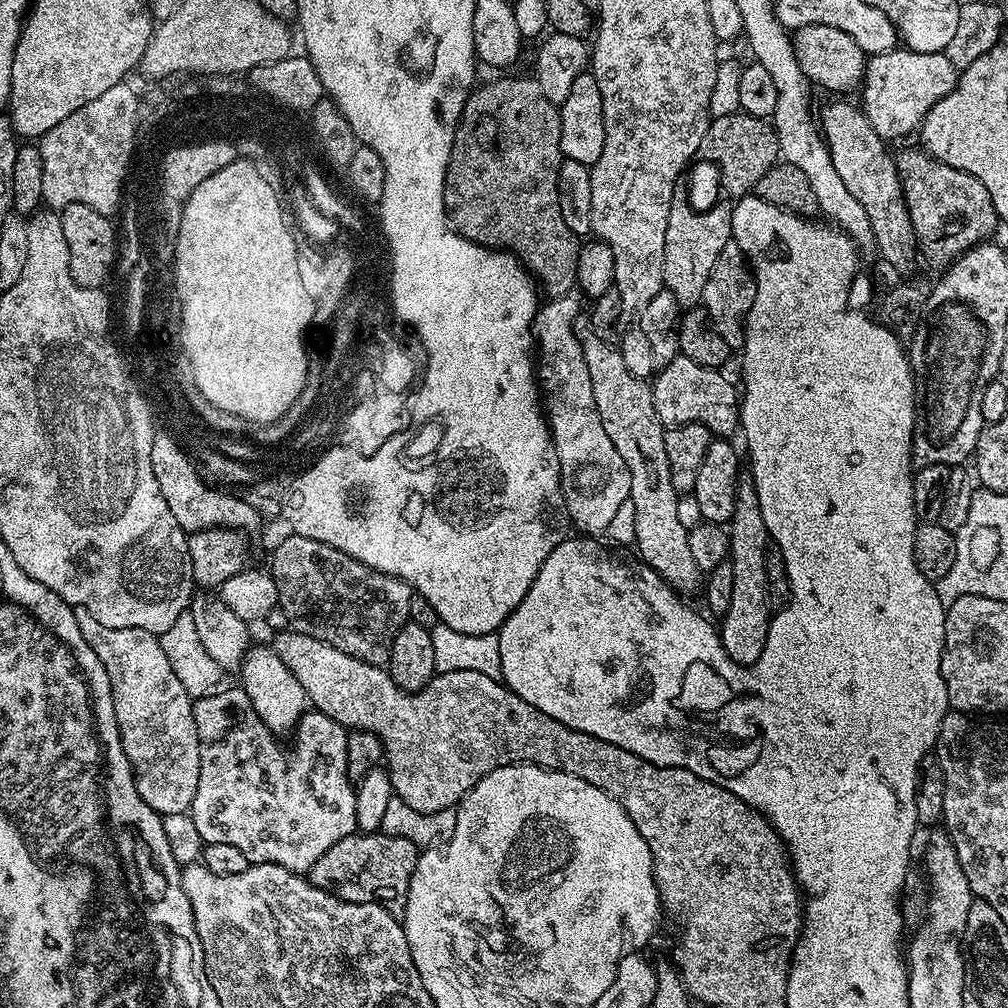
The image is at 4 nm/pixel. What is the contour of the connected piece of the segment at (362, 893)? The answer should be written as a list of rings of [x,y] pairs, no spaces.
[[[360,832],[342,838],[314,862],[314,866],[306,873],[306,879],[318,890],[326,890],[332,896],[355,904],[380,904],[389,914],[397,918],[403,917],[406,902],[410,894],[410,878],[414,874],[414,866],[418,855],[418,846],[406,838],[385,836],[380,832]]]

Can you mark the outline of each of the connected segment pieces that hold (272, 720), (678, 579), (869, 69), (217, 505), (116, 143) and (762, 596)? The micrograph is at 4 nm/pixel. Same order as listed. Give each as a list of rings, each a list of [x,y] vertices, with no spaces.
[[[264,644],[249,647],[244,656],[244,661],[240,663],[238,675],[241,676],[242,687],[246,698],[250,698],[250,706],[254,706],[254,714],[262,718],[262,722],[274,734],[288,732],[293,727],[299,725],[301,716],[309,707],[306,690],[302,690],[302,682],[294,678],[294,674],[289,670],[282,658],[278,658],[275,647]]]
[[[588,330],[580,336],[580,345],[582,356],[586,358],[586,367],[590,370],[590,387],[594,390],[594,406],[598,406],[598,418],[602,418],[602,427],[606,429],[606,434],[610,434],[610,442],[614,442],[618,454],[622,454],[622,462],[626,462],[630,470],[628,498],[634,504],[634,548],[640,551],[639,559],[659,572],[677,593],[692,592],[696,587],[697,591],[702,584],[702,569],[690,554],[689,528],[682,526],[682,521],[678,519],[680,496],[674,490],[674,482],[670,482],[670,461],[666,458],[664,441],[666,427],[655,413],[652,385],[648,380],[630,374],[619,347],[613,341],[598,338],[598,334]]]
[[[897,46],[891,52],[871,57],[864,65],[864,117],[886,142],[911,132],[913,135],[933,106],[956,88],[957,79],[958,69],[950,62],[947,51],[913,52],[911,48]]]
[[[161,438],[150,446],[150,466],[154,466],[154,478],[158,478],[158,486],[162,490],[162,498],[166,498],[166,506],[170,506],[170,514],[174,514],[174,519],[184,532],[191,534],[207,528],[249,530],[262,523],[260,513],[250,506],[243,495],[235,496],[235,491],[209,484],[200,475],[193,457],[188,457],[183,450],[181,443]]]
[[[122,82],[118,86],[110,86],[110,90],[102,94],[102,98],[94,98],[94,102],[86,102],[82,110],[74,110],[70,118],[62,118],[62,122],[58,122],[54,130],[39,137],[38,147],[43,162],[43,201],[47,205],[61,209],[67,202],[75,200],[82,205],[94,206],[94,210],[112,208],[112,204],[121,207],[125,187],[121,184],[120,178],[132,141],[133,112],[135,112],[135,104],[132,88],[128,82]]]
[[[744,478],[737,483],[734,514],[728,532],[730,563],[734,570],[734,594],[730,594],[730,610],[718,624],[718,644],[736,664],[756,664],[766,646],[766,634],[770,611],[768,579],[766,578],[766,546],[770,537],[766,522],[762,522],[762,506],[758,506],[758,494],[751,479]]]

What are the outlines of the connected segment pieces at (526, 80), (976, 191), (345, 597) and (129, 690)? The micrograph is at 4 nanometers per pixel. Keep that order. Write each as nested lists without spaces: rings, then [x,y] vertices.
[[[512,74],[501,75],[504,76],[501,80],[492,80],[489,84],[482,85],[483,83],[481,83],[468,97],[464,112],[460,116],[460,122],[456,126],[456,137],[452,143],[452,153],[444,179],[442,212],[443,215],[448,217],[449,224],[459,236],[464,236],[470,242],[482,244],[486,248],[515,254],[520,263],[539,281],[543,291],[544,288],[548,291],[547,295],[549,297],[567,296],[576,288],[576,271],[578,270],[578,254],[580,253],[581,241],[572,233],[570,226],[566,226],[566,222],[562,218],[562,206],[558,206],[558,170],[562,159],[560,150],[560,109],[550,102],[550,98],[546,98],[546,94],[542,94],[542,86],[538,86],[538,82],[531,75],[508,75]]]
[[[915,146],[916,148],[904,148],[899,153],[895,153],[894,159],[896,162],[896,169],[900,175],[900,181],[904,187],[904,201],[908,207],[908,213],[910,214],[910,222],[912,223],[912,232],[916,235],[916,244],[918,248],[924,251],[924,256],[933,264],[934,267],[940,268],[939,270],[947,270],[951,268],[952,264],[964,252],[968,252],[976,244],[983,244],[989,239],[988,236],[995,228],[998,228],[998,221],[996,218],[996,211],[994,210],[994,202],[990,202],[990,190],[986,190],[986,186],[982,186],[982,182],[978,182],[978,178],[974,178],[974,174],[966,174],[966,170],[954,170],[954,166],[946,166],[946,162],[941,160],[935,160],[929,152],[925,152],[923,147]]]
[[[295,534],[288,535],[273,550],[272,568],[270,567],[272,581],[276,583],[276,602],[279,611],[284,611],[284,616],[288,619],[287,627],[294,632],[310,634],[310,638],[318,638],[318,642],[326,642],[334,646],[334,650],[342,650],[342,654],[350,654],[367,664],[387,665],[390,646],[398,630],[409,623],[408,607],[414,594],[410,585],[396,576],[358,562],[358,558],[350,558],[350,554],[334,546],[326,546],[326,542],[314,542],[314,538],[302,538]]]
[[[76,608],[75,614],[82,638],[90,642],[90,650],[108,667],[122,750],[126,750],[142,802],[161,817],[188,812],[198,790],[200,765],[200,739],[192,713],[194,700],[186,694],[186,686],[178,682],[166,654],[162,654],[159,635],[137,628],[102,626],[85,608]]]

